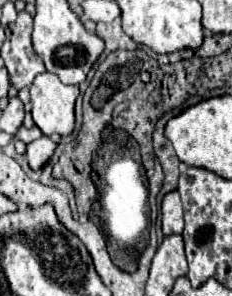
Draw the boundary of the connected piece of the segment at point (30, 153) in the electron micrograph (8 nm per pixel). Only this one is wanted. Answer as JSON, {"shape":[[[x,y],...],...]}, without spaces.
{"shape":[[[43,136],[43,138],[33,140],[31,144],[27,144],[25,154],[27,154],[31,170],[39,170],[41,166],[45,166],[51,160],[53,152],[55,152],[55,142],[49,136]]]}

